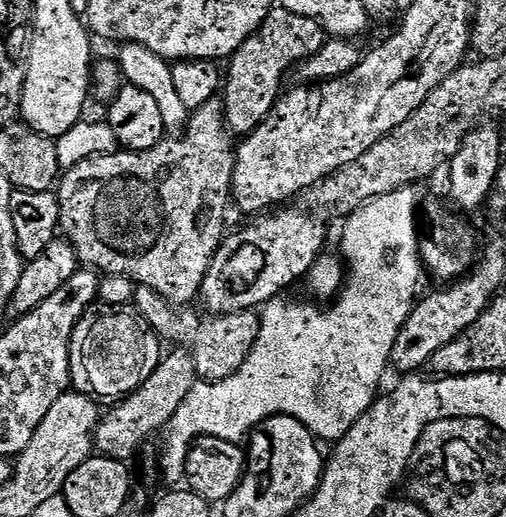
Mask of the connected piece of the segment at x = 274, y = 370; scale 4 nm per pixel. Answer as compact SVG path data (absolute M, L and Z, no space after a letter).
M404 186L401 190L370 200L360 210L347 215L345 222L348 223L340 238L339 251L346 263L347 278L346 285L332 304L336 306L319 310L304 302L284 302L283 297L273 298L259 311L258 340L250 356L246 356L242 368L221 382L197 381L196 387L186 400L182 400L178 412L174 412L162 434L164 447L158 453L158 470L164 473L166 481L172 482L168 484L185 481L188 447L197 438L221 438L240 444L260 423L275 414L285 414L298 419L317 439L325 438L329 444L335 444L372 407L378 397L376 389L384 378L384 369L389 369L392 360L394 340L398 340L398 332L413 308L413 299L417 297L416 285L422 275L416 192L413 187Z

